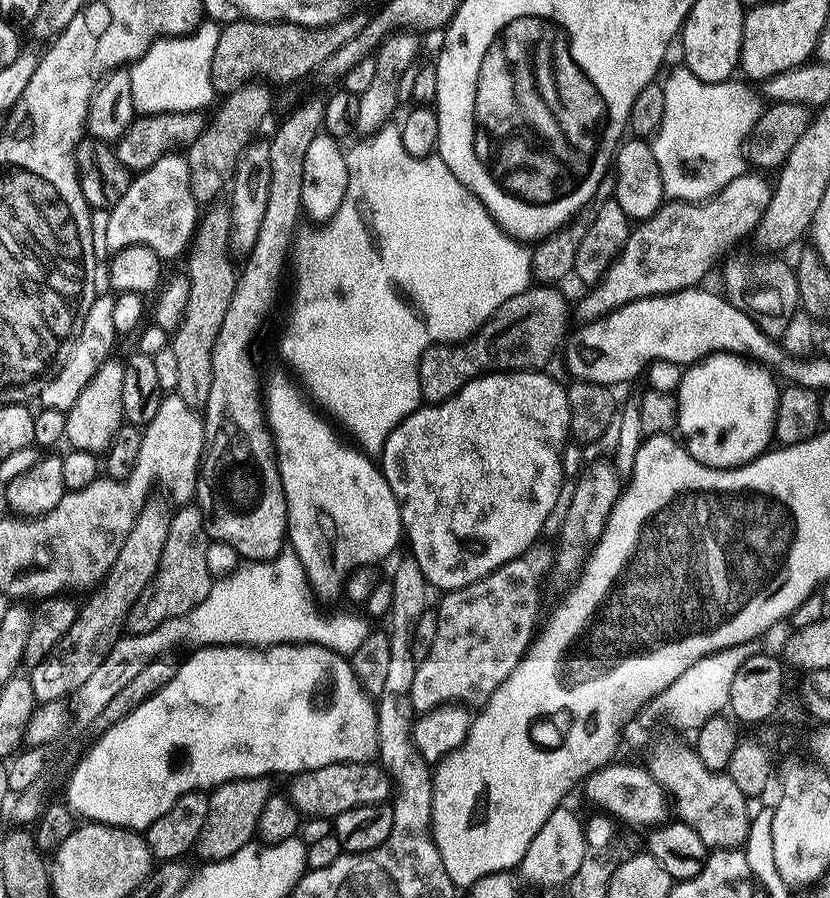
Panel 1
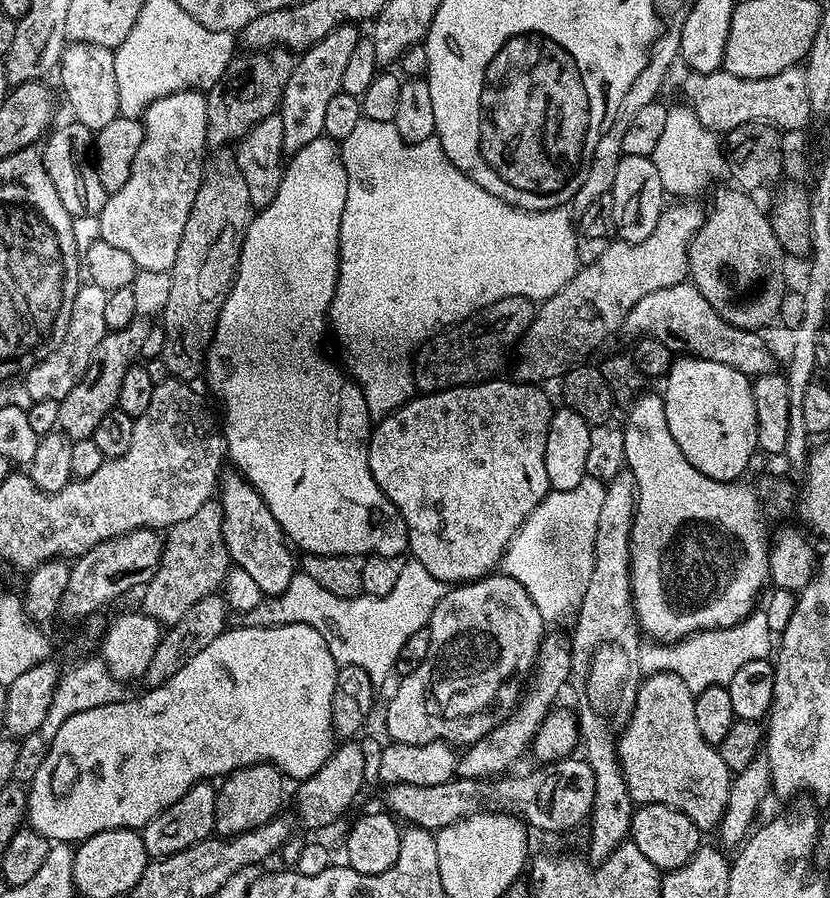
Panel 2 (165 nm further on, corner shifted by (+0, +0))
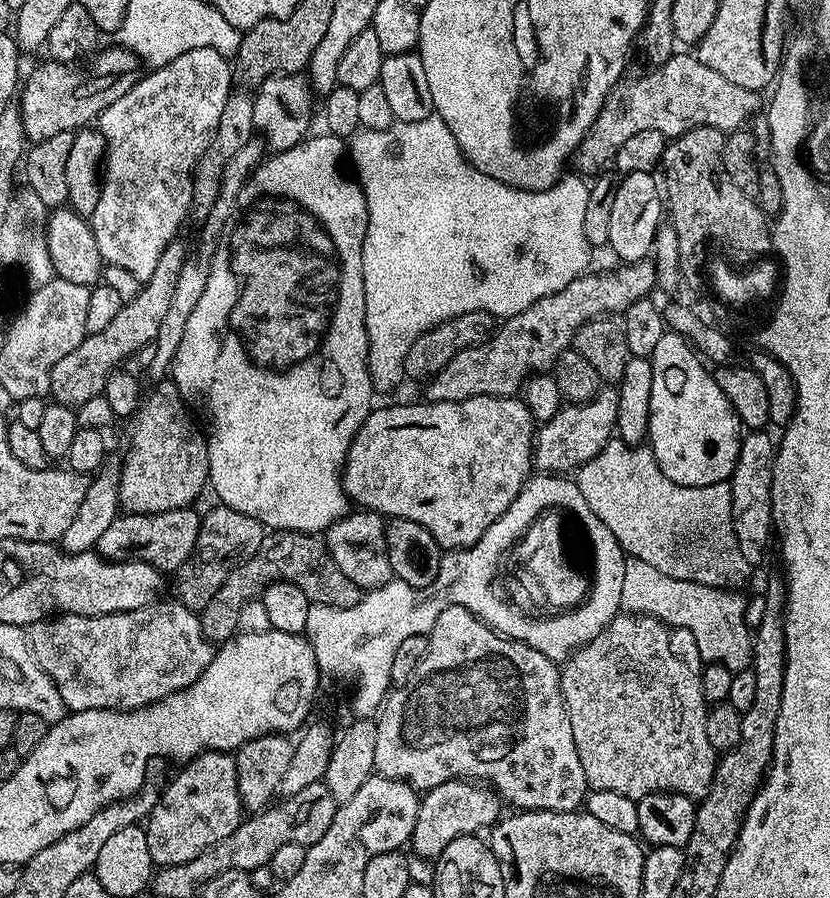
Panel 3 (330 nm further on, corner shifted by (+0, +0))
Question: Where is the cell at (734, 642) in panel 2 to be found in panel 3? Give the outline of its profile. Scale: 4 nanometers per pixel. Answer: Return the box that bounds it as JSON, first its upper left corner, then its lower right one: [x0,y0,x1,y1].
[620,558,753,672]

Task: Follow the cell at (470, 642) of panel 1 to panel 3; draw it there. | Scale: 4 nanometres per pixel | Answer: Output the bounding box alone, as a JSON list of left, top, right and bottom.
[376,606,590,811]

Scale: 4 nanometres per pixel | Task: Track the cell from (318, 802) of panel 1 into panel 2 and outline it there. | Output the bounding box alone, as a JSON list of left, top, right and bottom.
[385,756,596,832]

